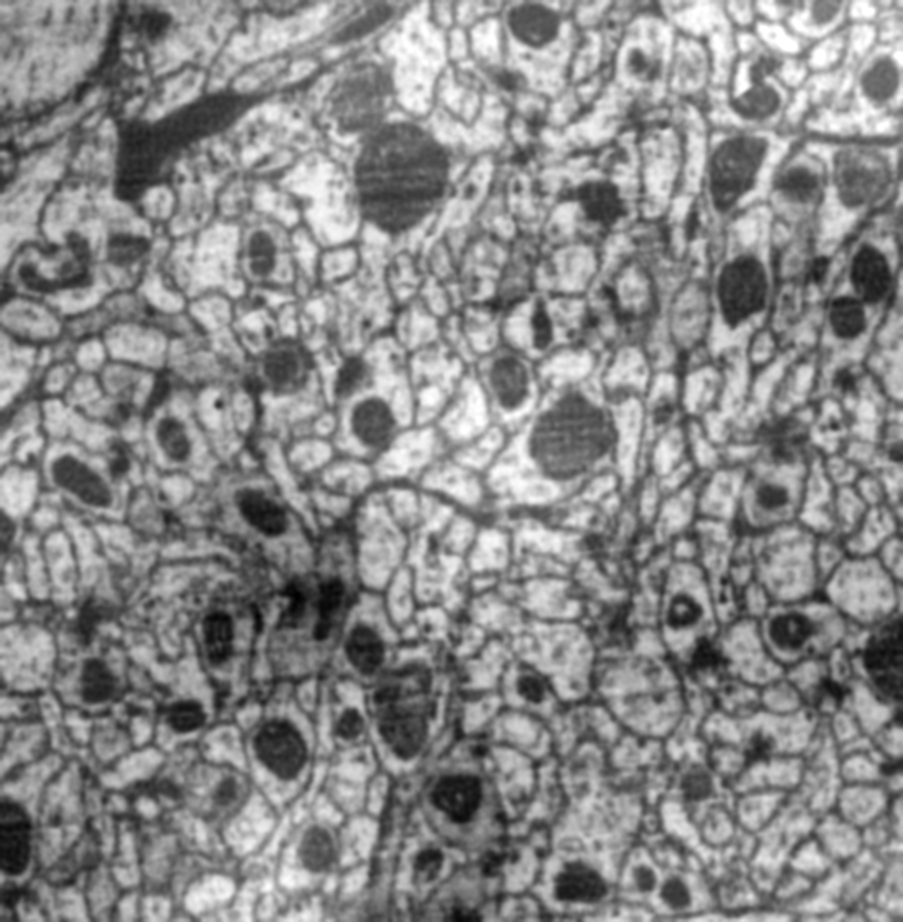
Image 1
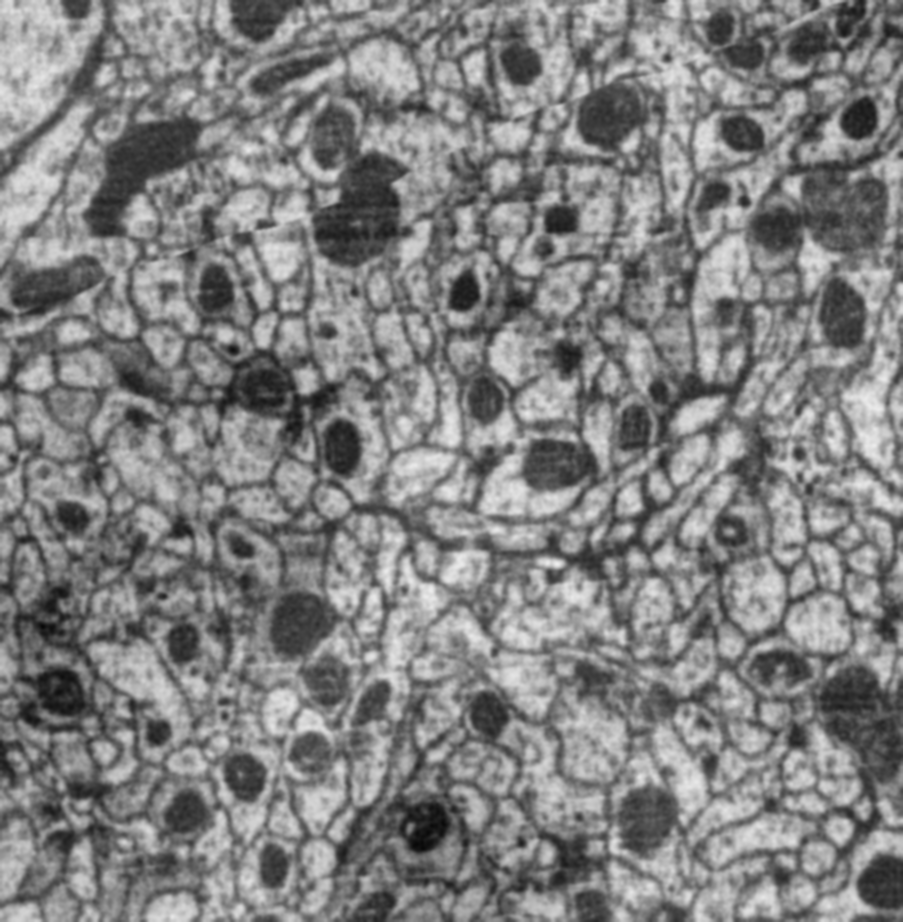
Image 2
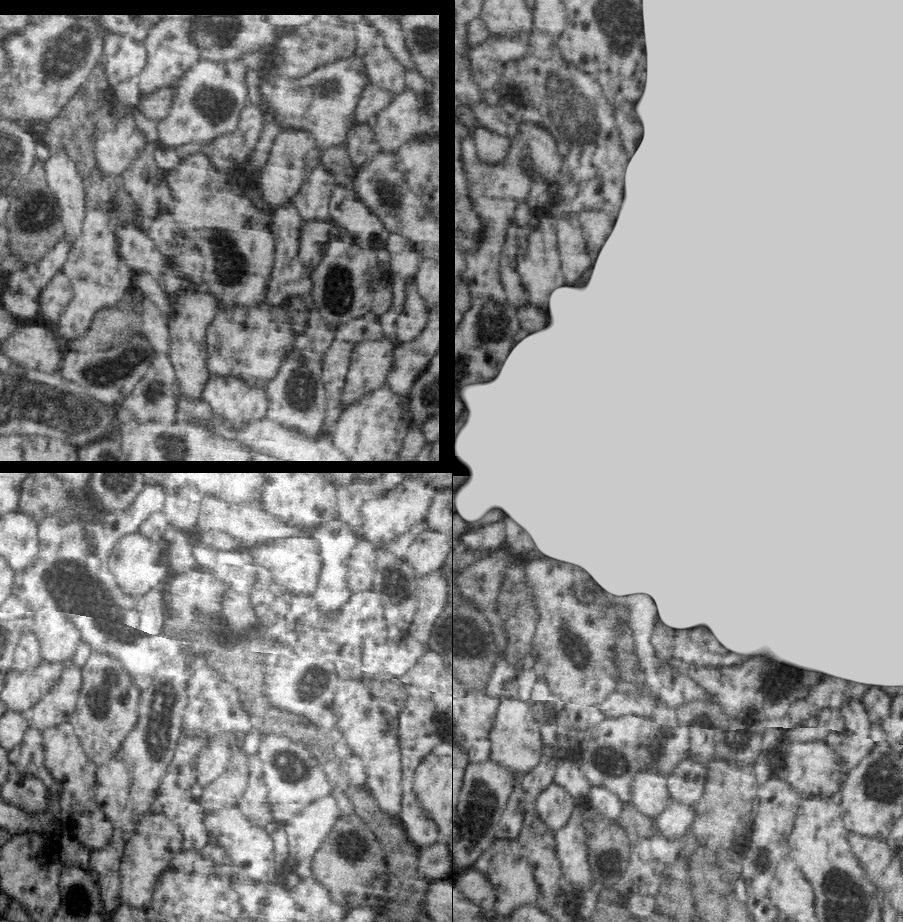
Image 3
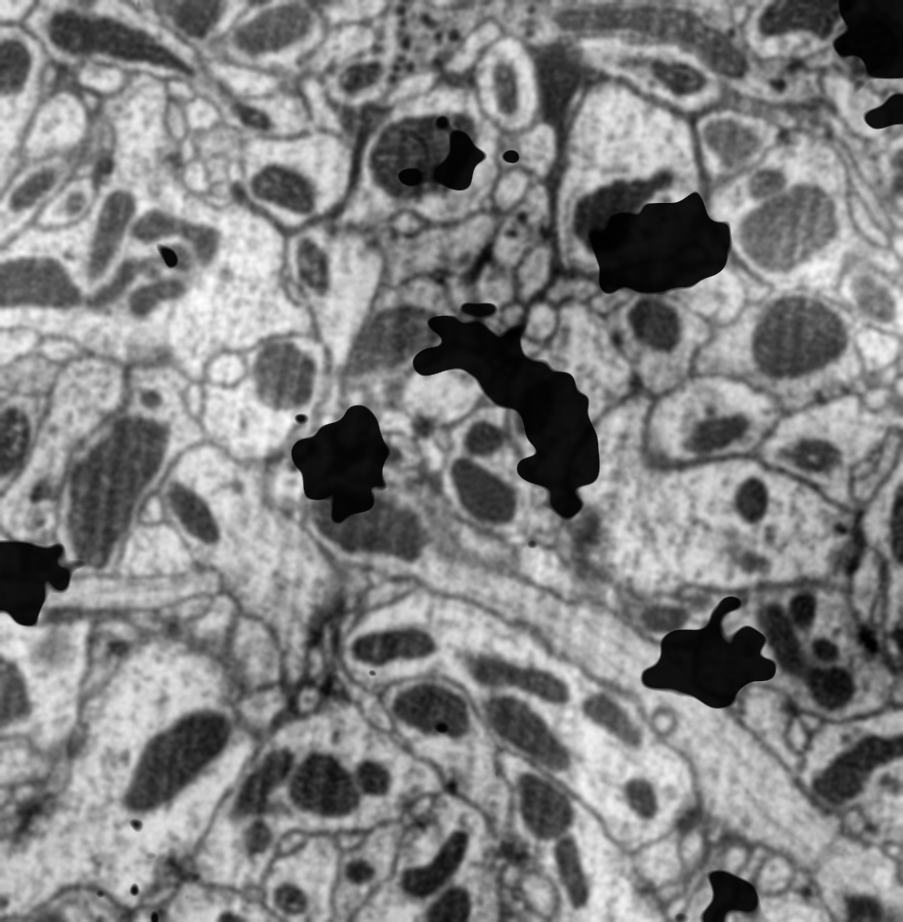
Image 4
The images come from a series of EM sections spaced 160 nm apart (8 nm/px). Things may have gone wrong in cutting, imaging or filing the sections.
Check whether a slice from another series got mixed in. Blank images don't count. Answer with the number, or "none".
4

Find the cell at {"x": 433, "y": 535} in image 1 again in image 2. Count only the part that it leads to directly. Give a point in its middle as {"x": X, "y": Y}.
{"x": 392, "y": 540}

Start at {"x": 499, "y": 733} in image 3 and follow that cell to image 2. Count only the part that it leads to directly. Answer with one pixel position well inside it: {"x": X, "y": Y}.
{"x": 278, "y": 707}

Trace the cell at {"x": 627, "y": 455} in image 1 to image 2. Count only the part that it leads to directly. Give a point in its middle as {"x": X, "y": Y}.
{"x": 595, "y": 428}

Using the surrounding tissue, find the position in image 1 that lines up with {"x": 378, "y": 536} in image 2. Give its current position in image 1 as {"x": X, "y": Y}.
{"x": 410, "y": 512}

